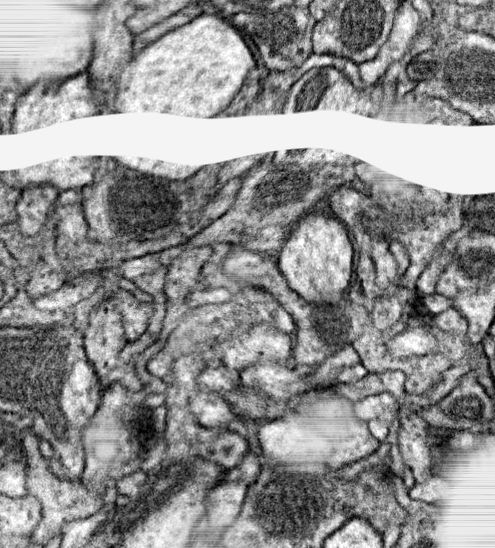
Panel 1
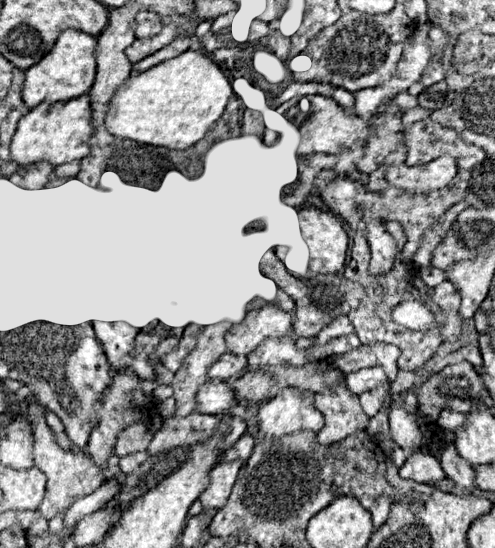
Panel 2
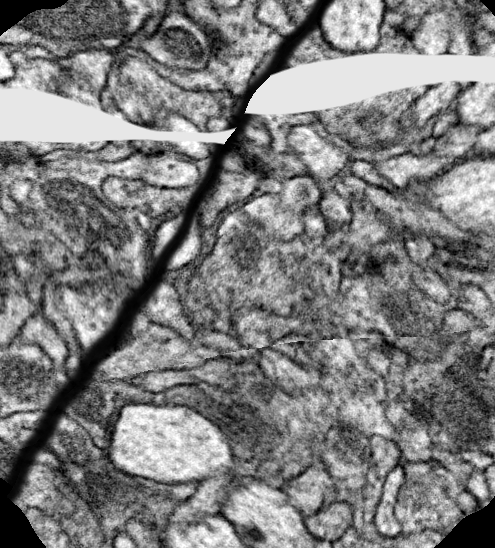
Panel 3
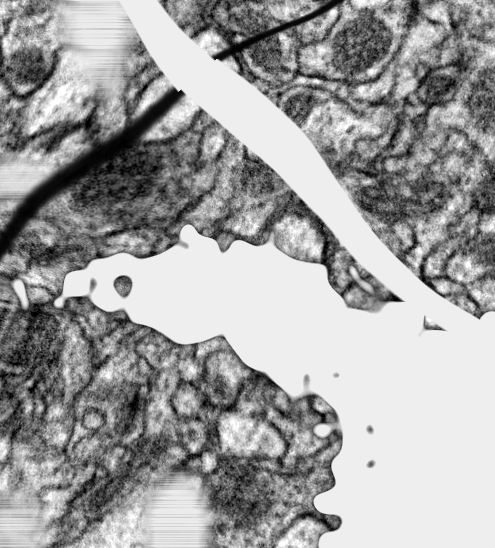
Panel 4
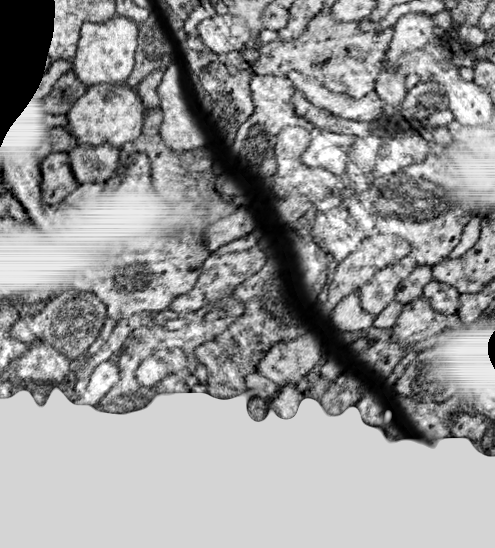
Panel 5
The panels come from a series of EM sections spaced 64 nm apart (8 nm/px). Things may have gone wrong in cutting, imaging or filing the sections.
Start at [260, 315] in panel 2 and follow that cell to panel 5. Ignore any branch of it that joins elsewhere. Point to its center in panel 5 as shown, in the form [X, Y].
[291, 364]

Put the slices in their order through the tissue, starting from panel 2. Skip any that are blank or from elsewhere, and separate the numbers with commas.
2, 1, 4, 3, 5

